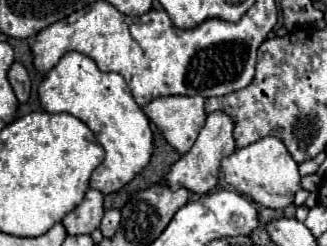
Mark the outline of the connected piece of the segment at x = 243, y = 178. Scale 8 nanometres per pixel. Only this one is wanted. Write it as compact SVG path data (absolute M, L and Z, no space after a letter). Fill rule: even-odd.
M265 136L249 146L237 148L231 156L221 160L221 172L229 186L239 194L249 196L257 204L273 210L283 210L293 202L297 190L301 190L301 176L297 172L297 162L287 152L285 144L275 136Z

